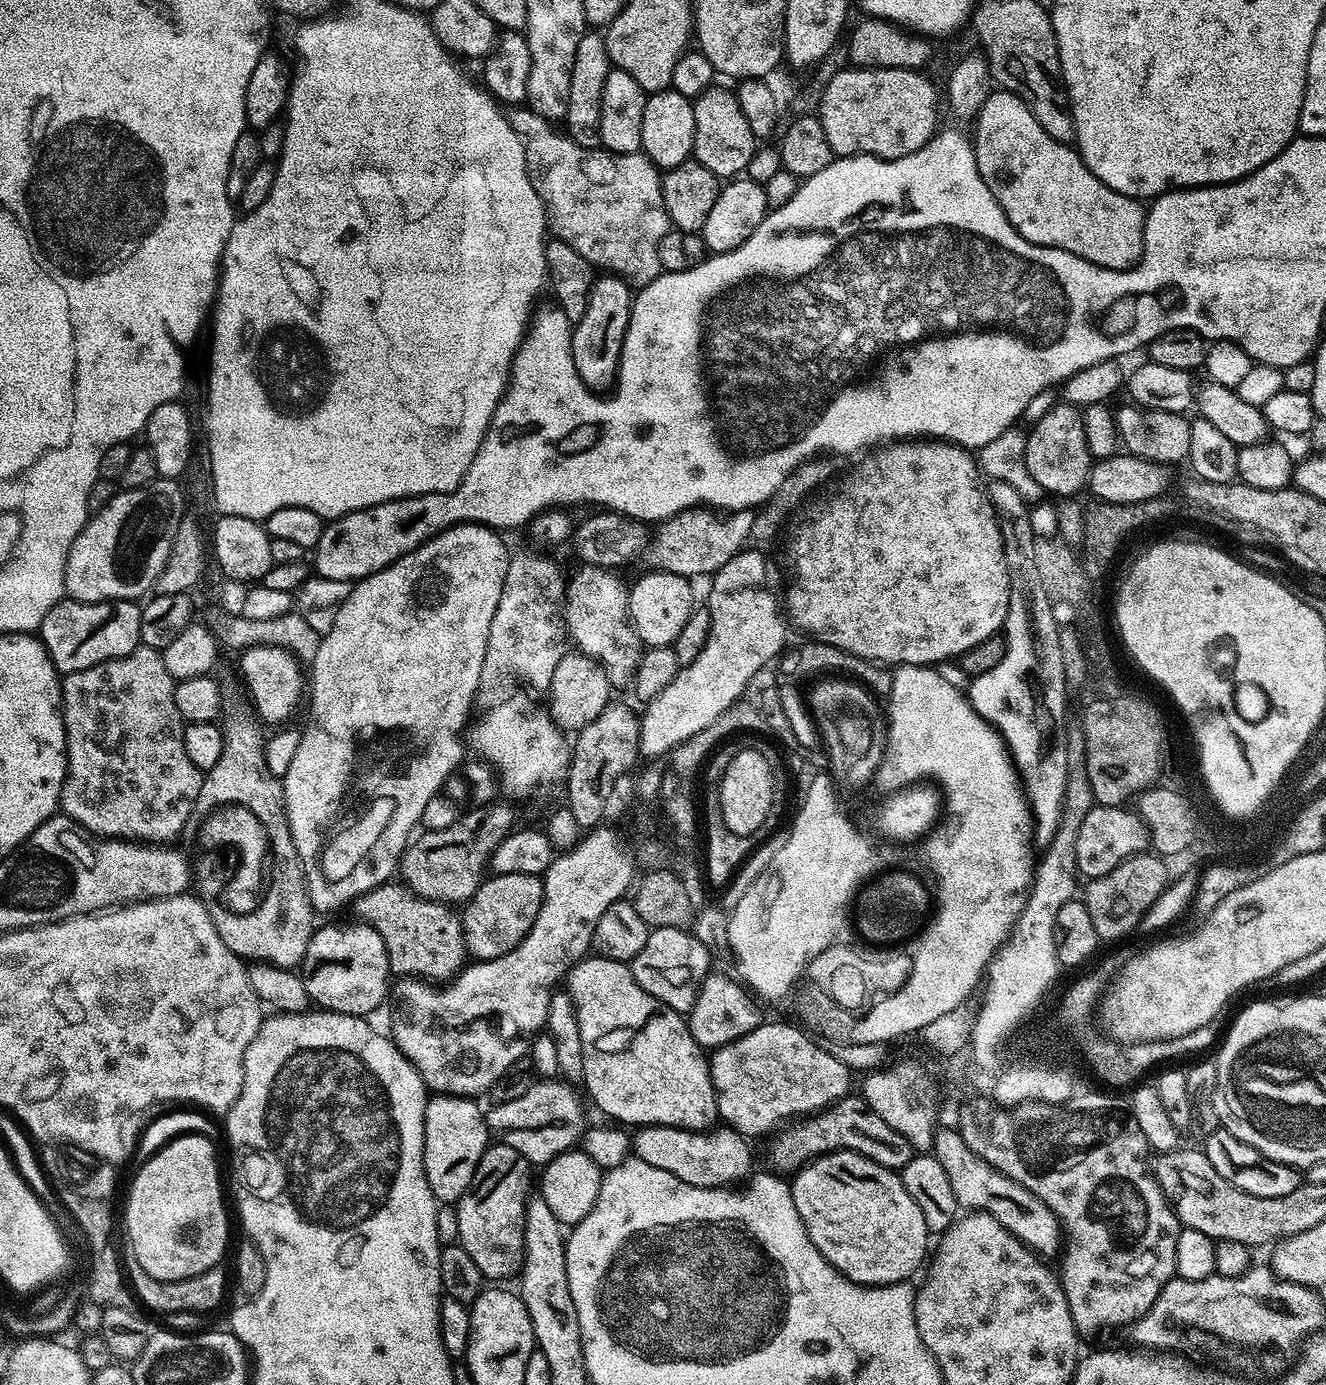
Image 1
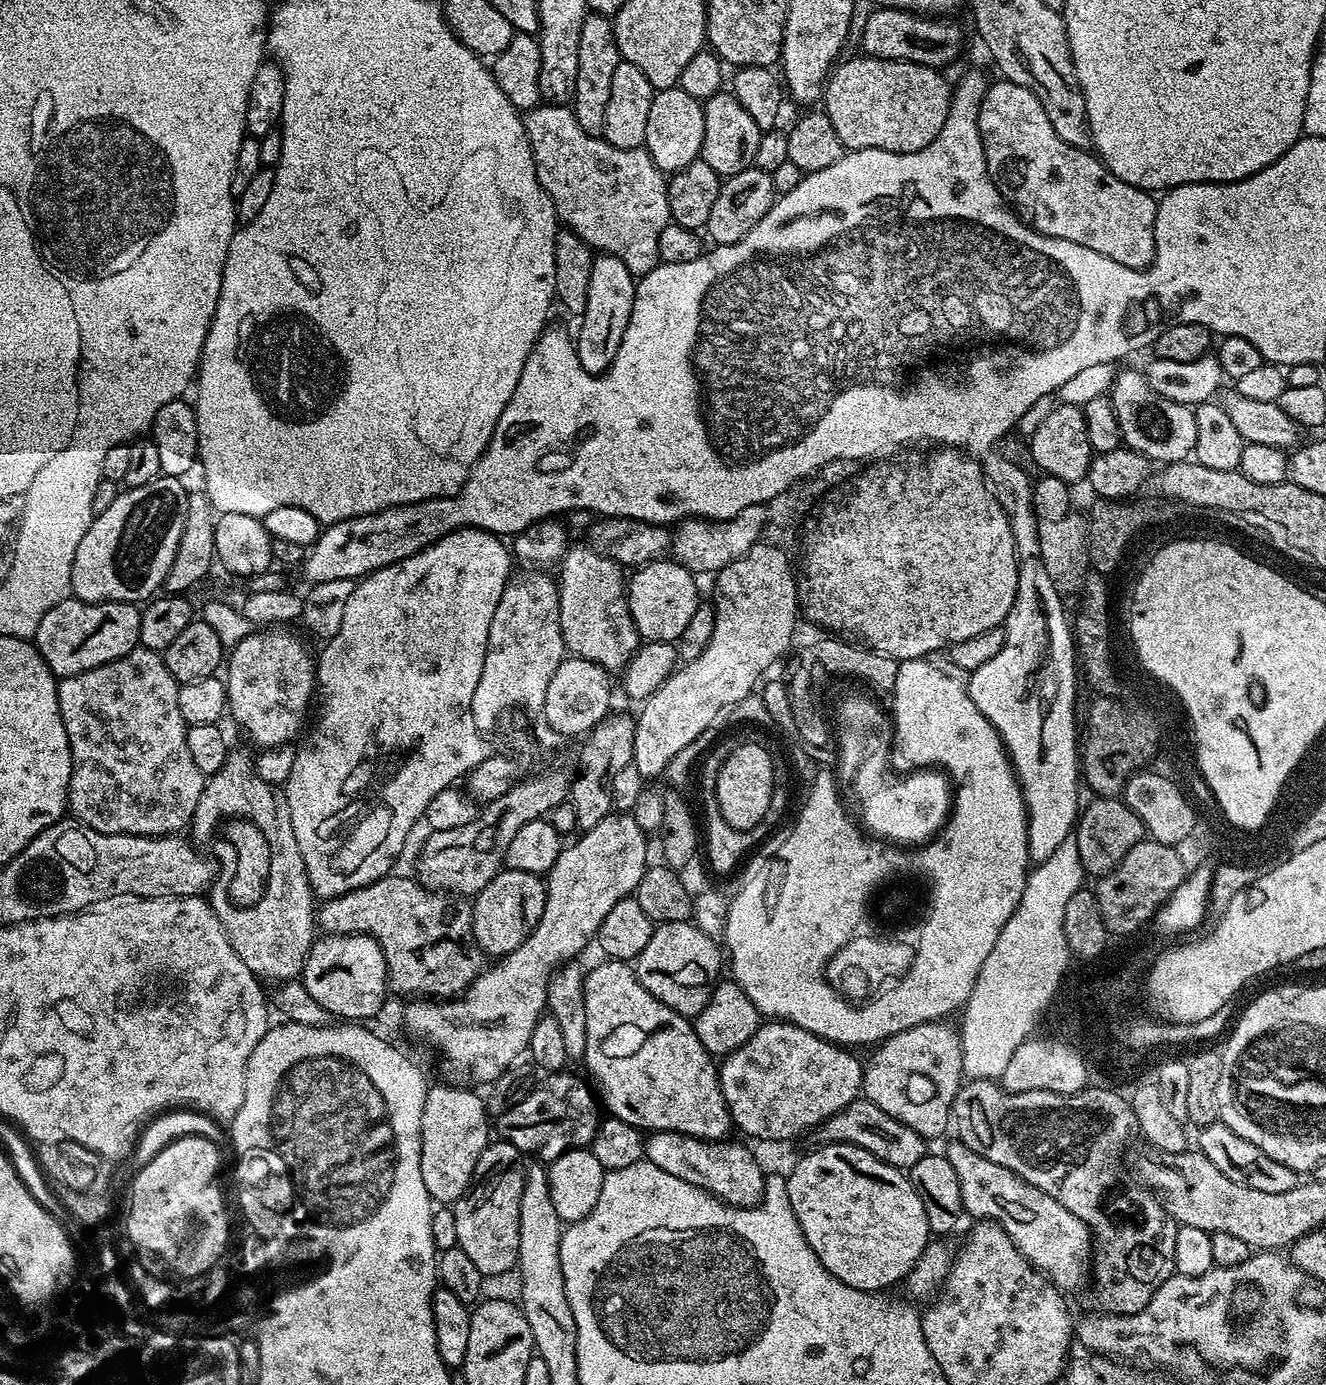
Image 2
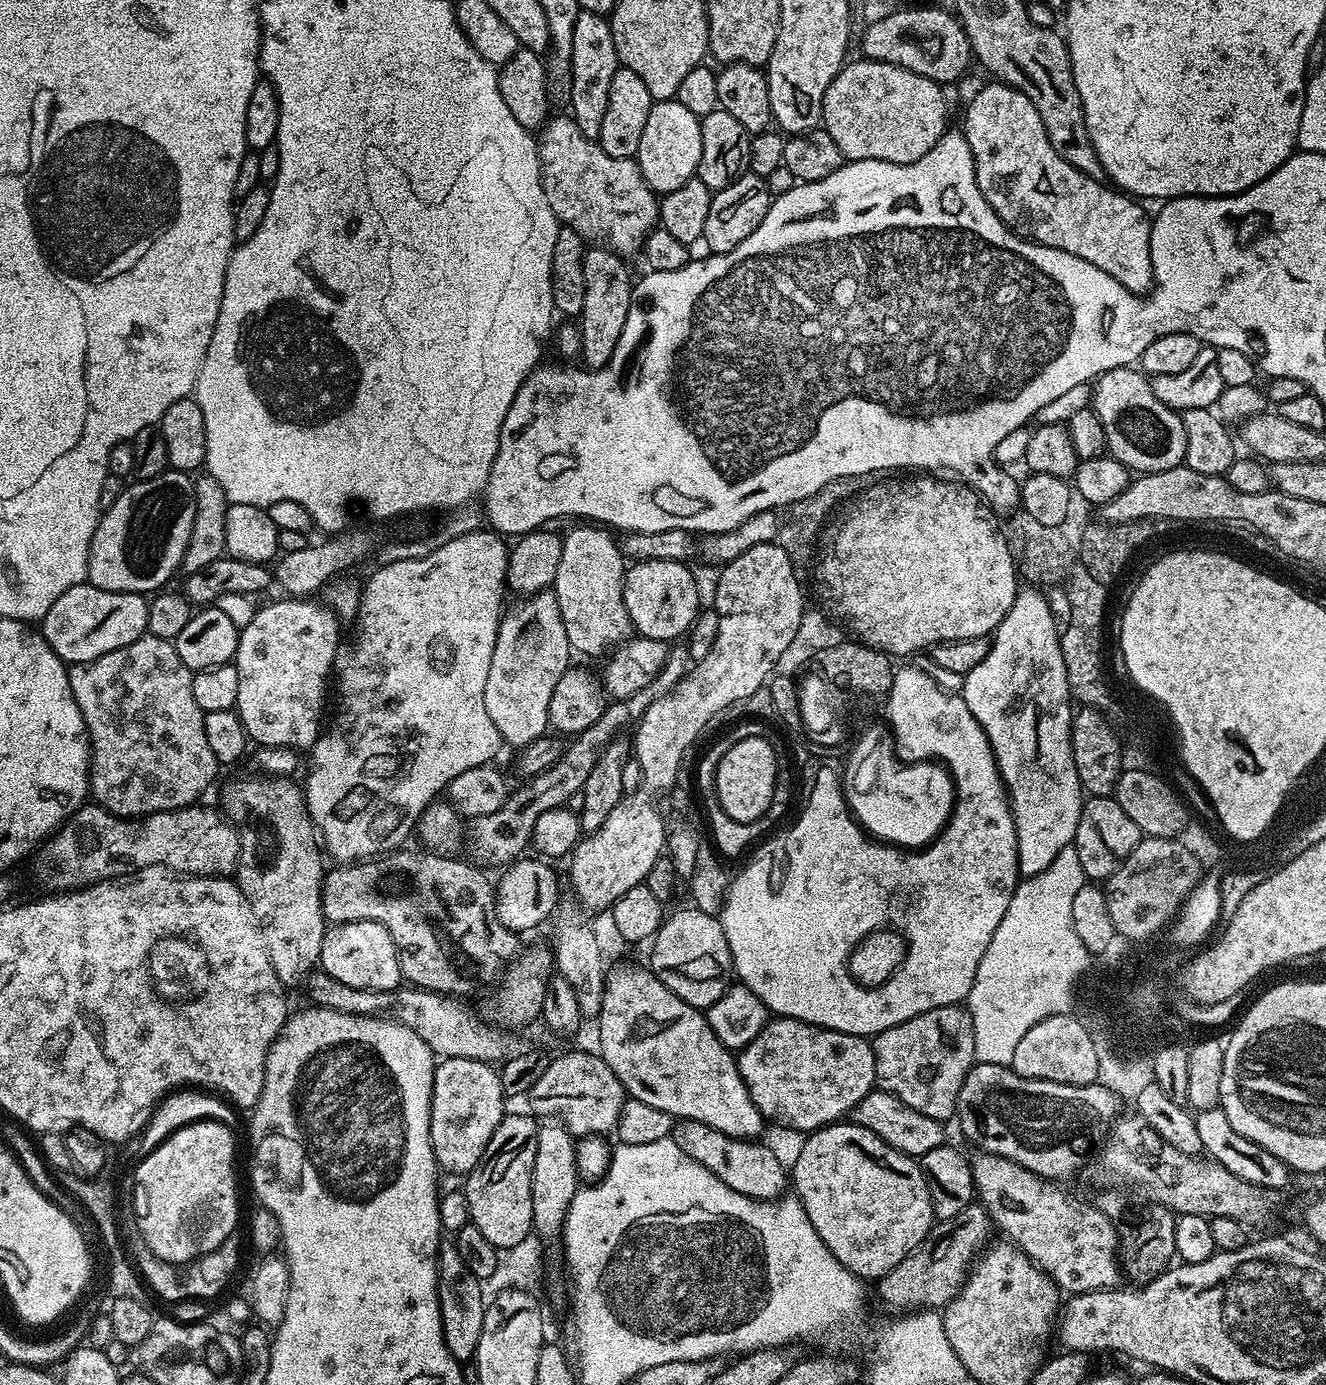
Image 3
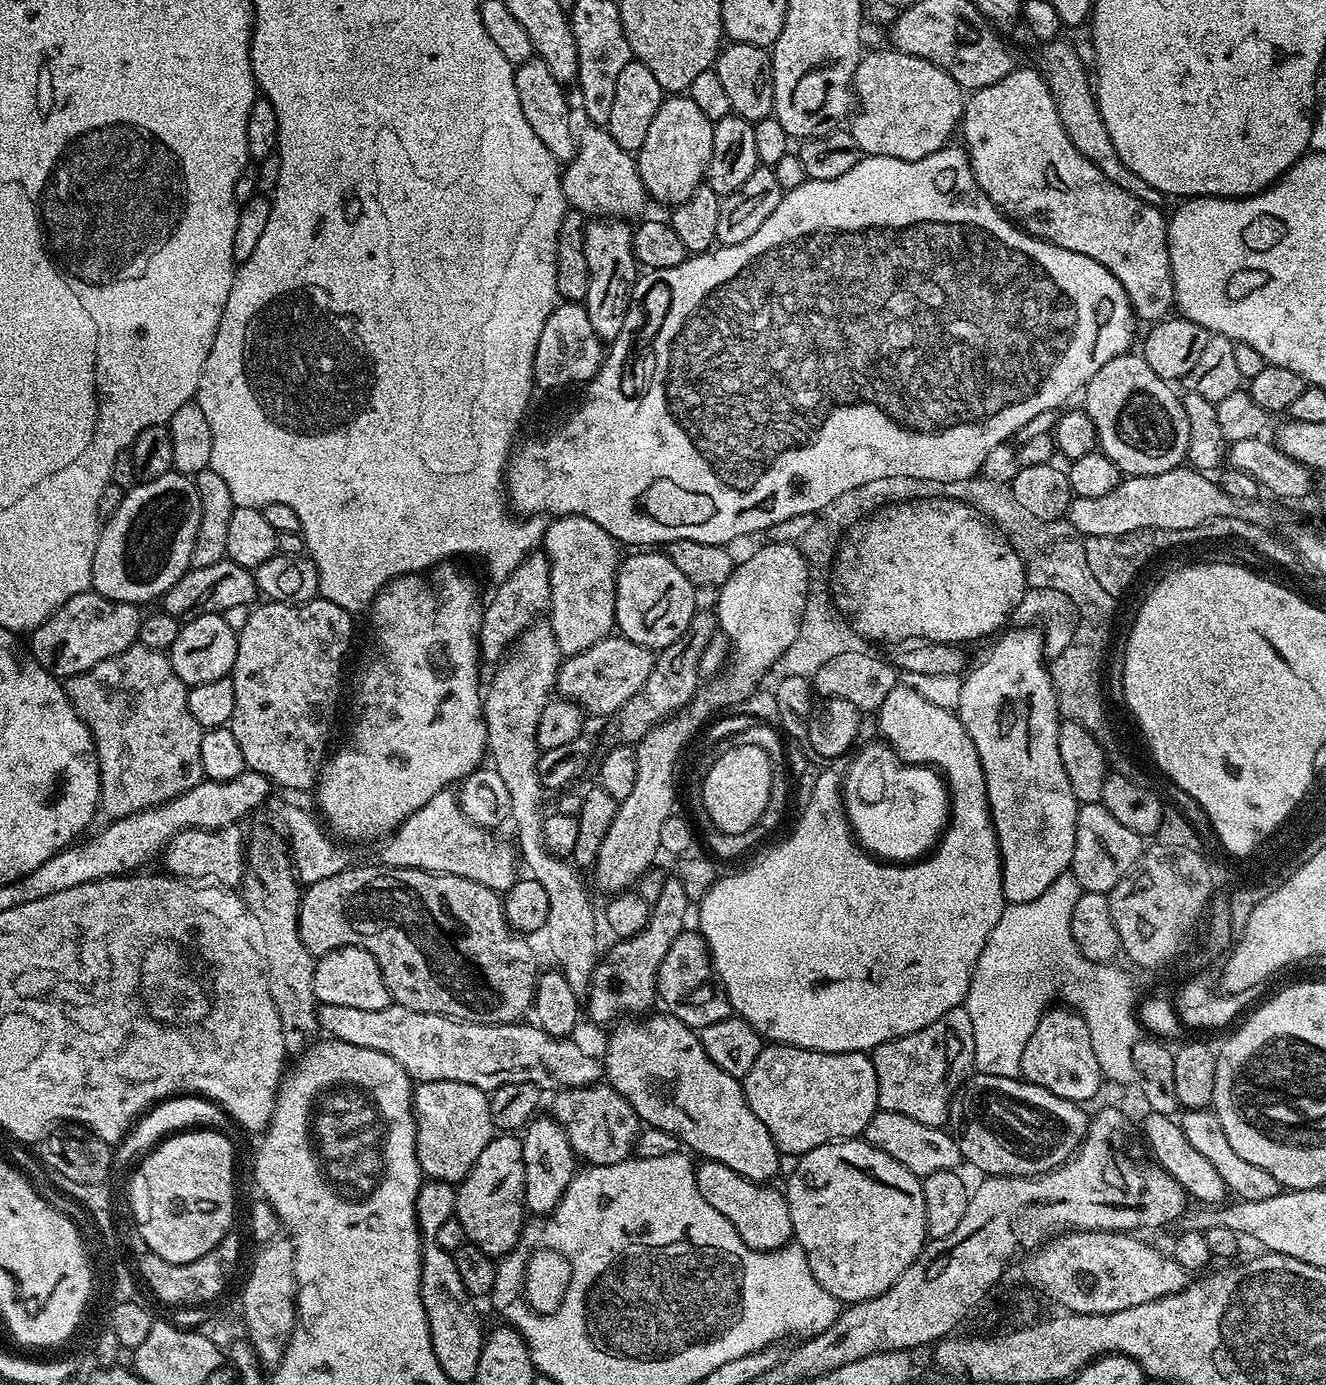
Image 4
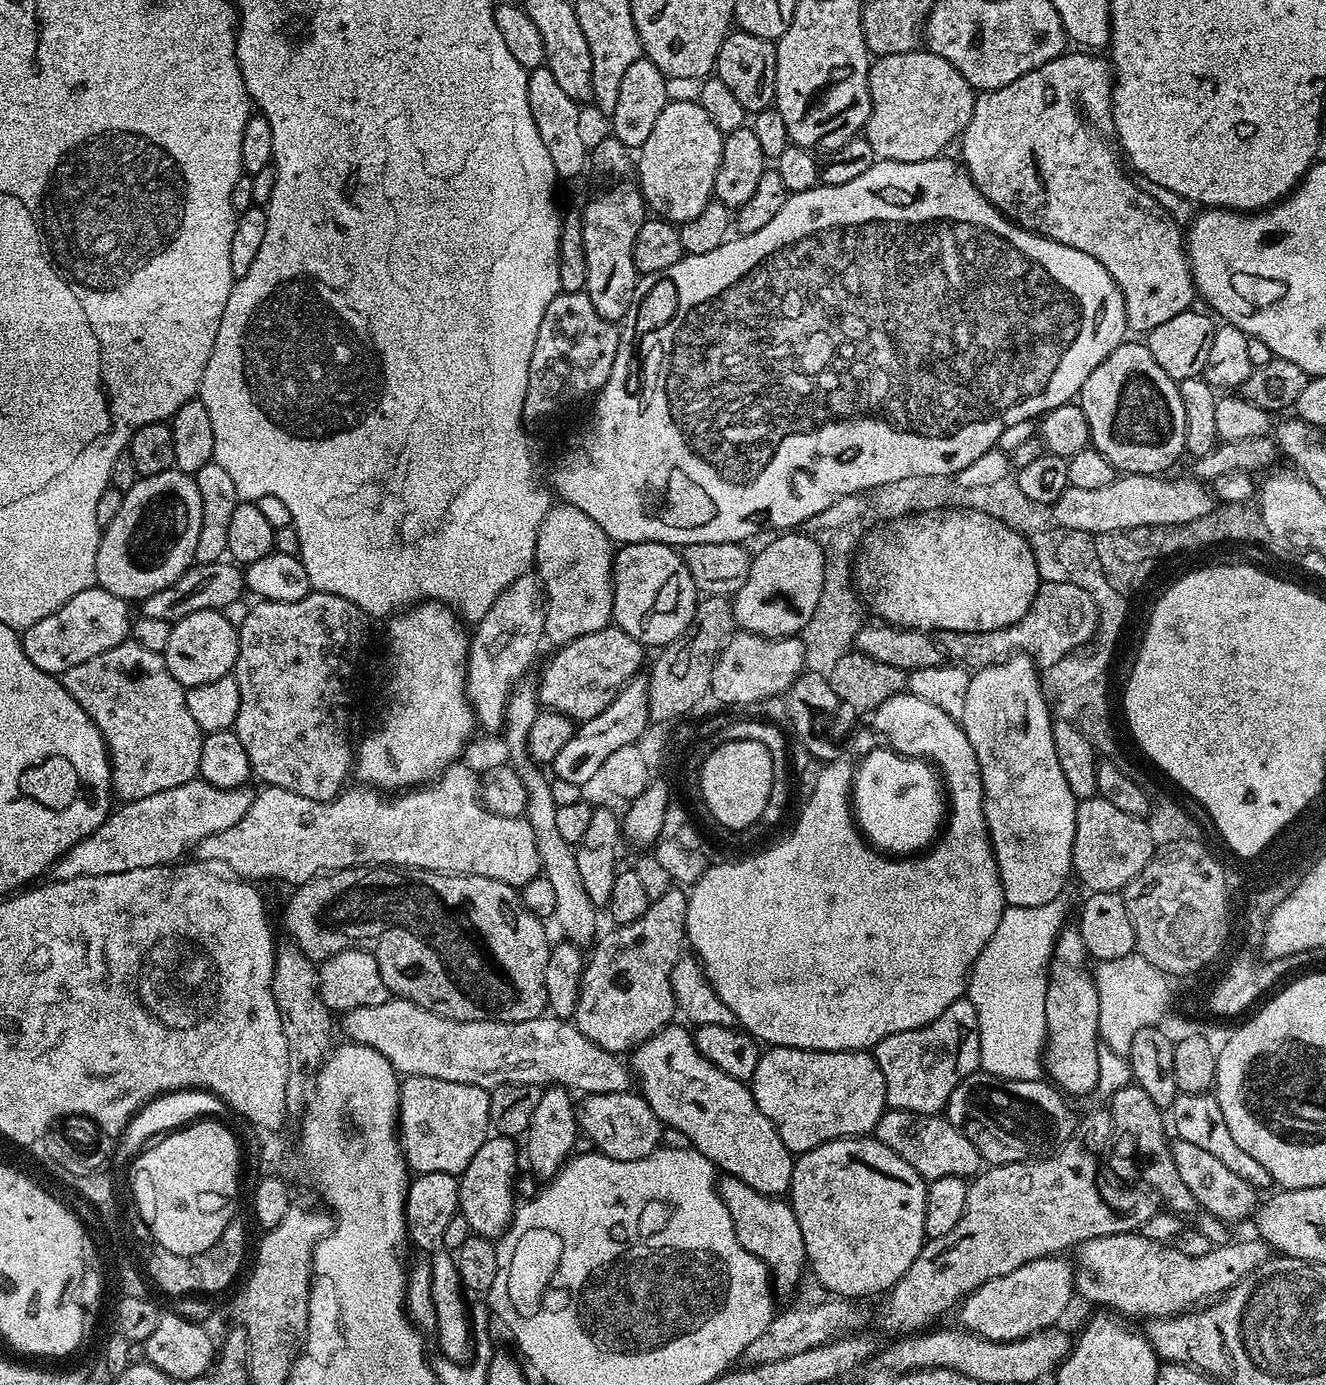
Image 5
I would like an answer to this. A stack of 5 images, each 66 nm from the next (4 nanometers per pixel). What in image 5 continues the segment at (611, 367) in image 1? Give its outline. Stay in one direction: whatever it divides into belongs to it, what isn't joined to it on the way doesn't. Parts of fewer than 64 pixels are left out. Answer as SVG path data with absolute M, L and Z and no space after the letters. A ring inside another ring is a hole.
M620 180L612 192L600 192L588 205L583 205L582 242L586 246L586 291L594 310L602 318L613 322L623 321L630 306L635 301L638 273L634 266L632 251L634 238L642 230L646 219L644 196L637 185L628 180Z

